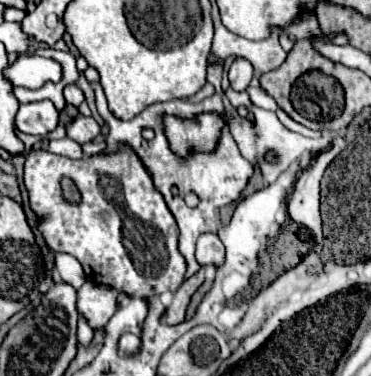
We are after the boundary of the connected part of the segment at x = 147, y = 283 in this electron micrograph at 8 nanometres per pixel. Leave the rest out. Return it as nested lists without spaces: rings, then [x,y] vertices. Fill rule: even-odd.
[[[120,145],[114,153],[98,153],[80,161],[54,155],[50,151],[30,151],[24,163],[24,183],[30,197],[30,207],[38,217],[38,229],[42,231],[52,251],[62,251],[76,257],[84,273],[98,283],[106,283],[130,297],[150,297],[164,291],[176,291],[186,273],[186,261],[178,251],[178,227],[164,197],[154,189],[152,177],[142,165],[140,157],[128,147]],[[70,177],[78,191],[80,203],[68,203],[62,195],[60,181]]]

